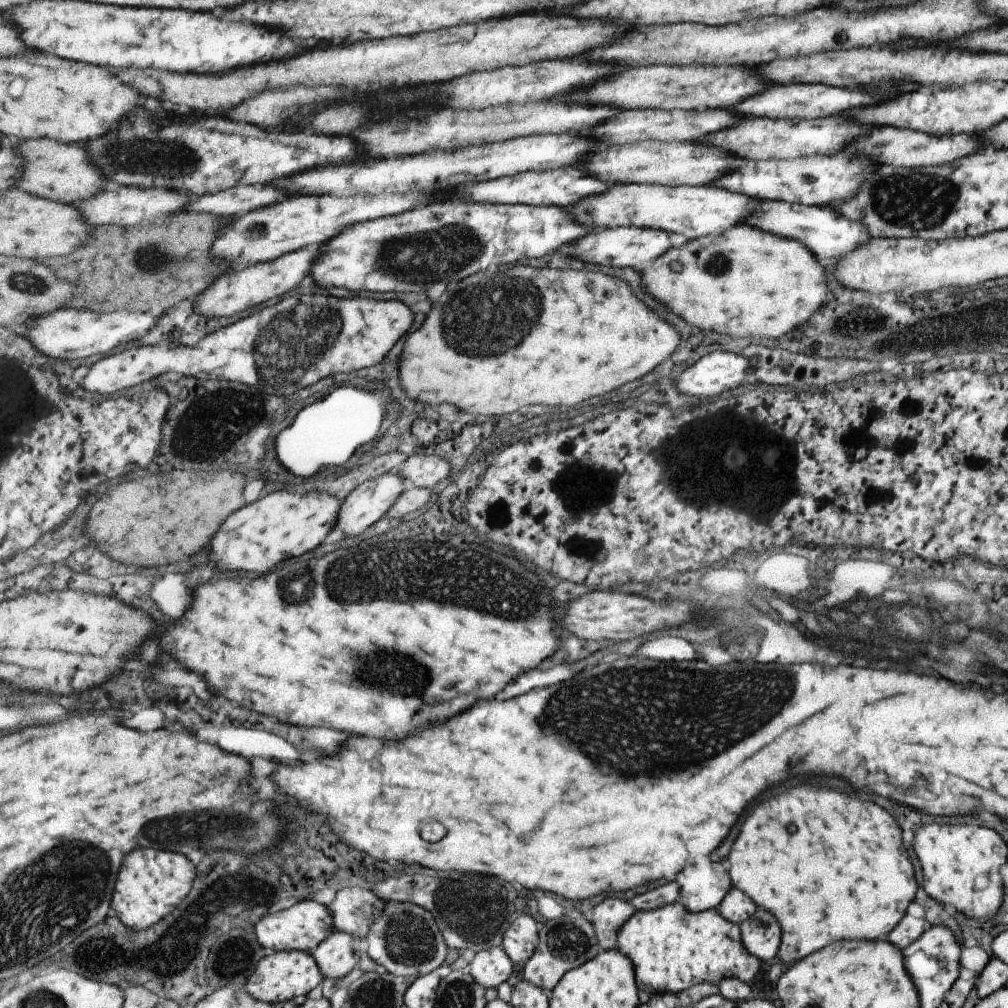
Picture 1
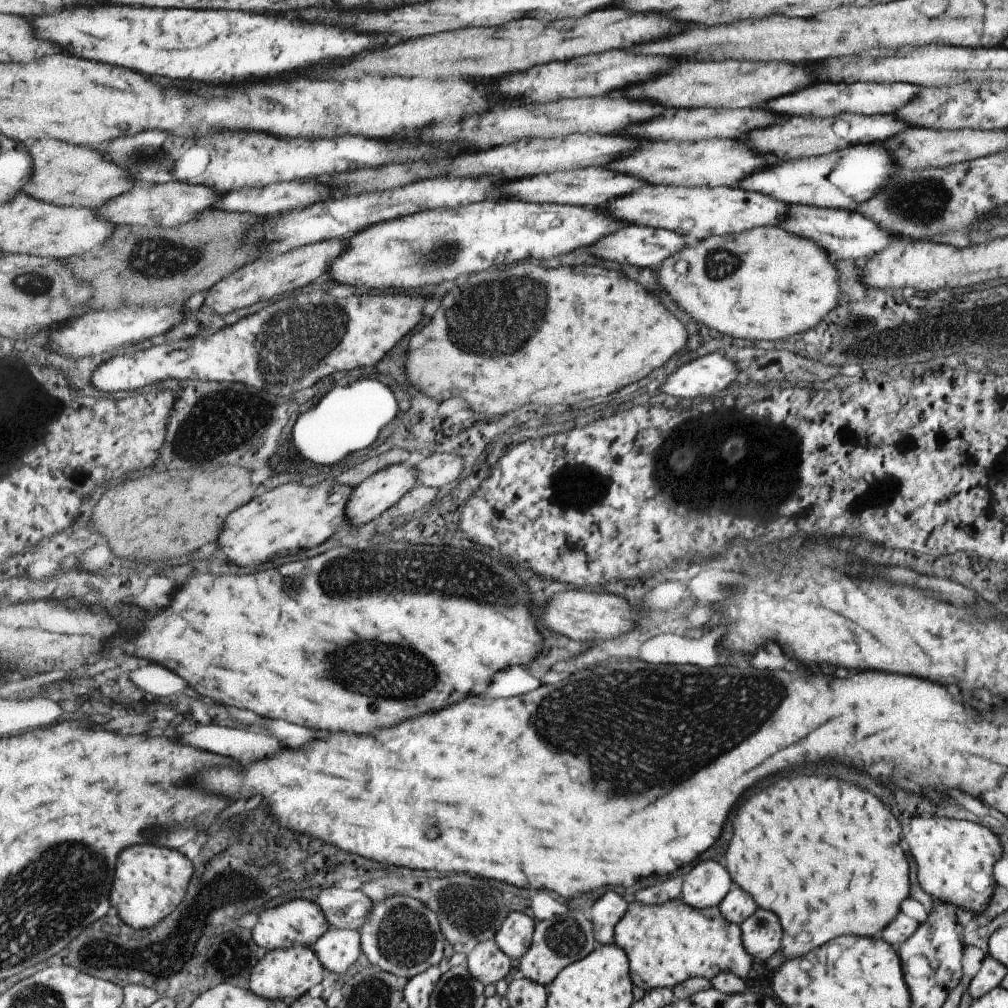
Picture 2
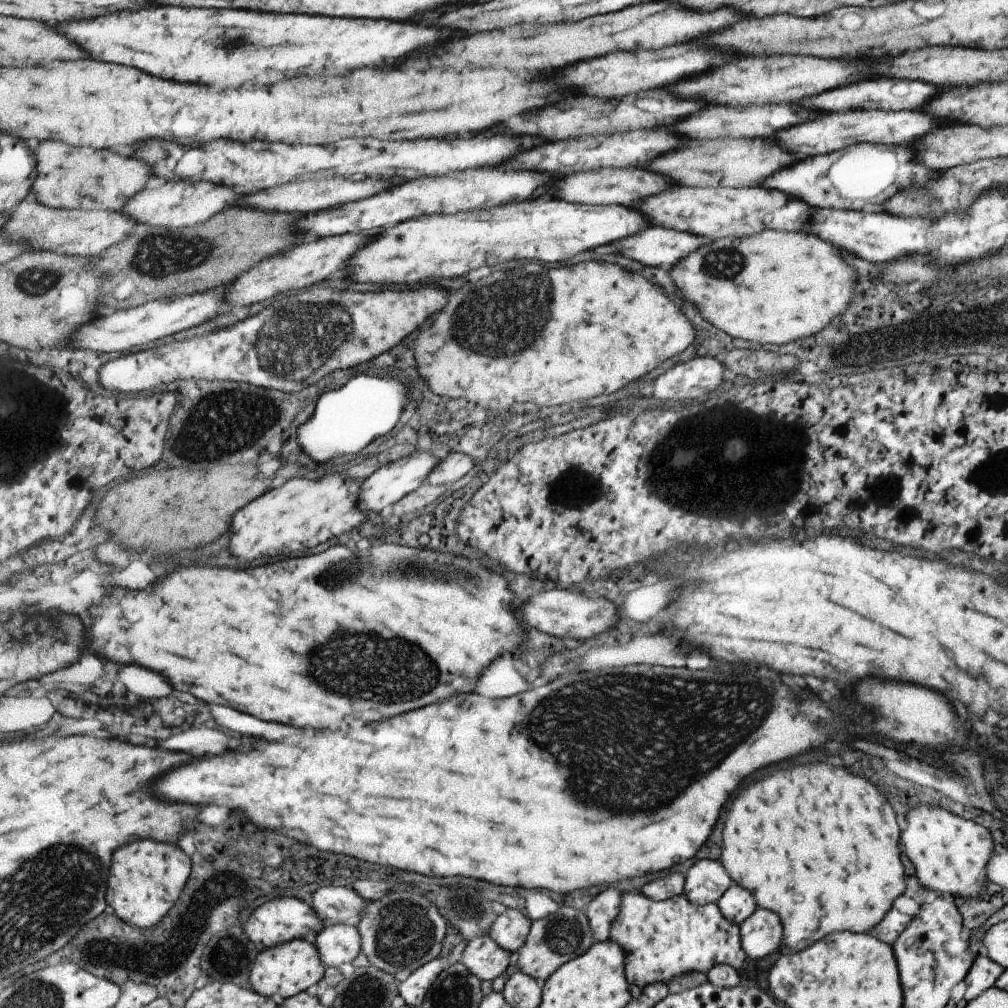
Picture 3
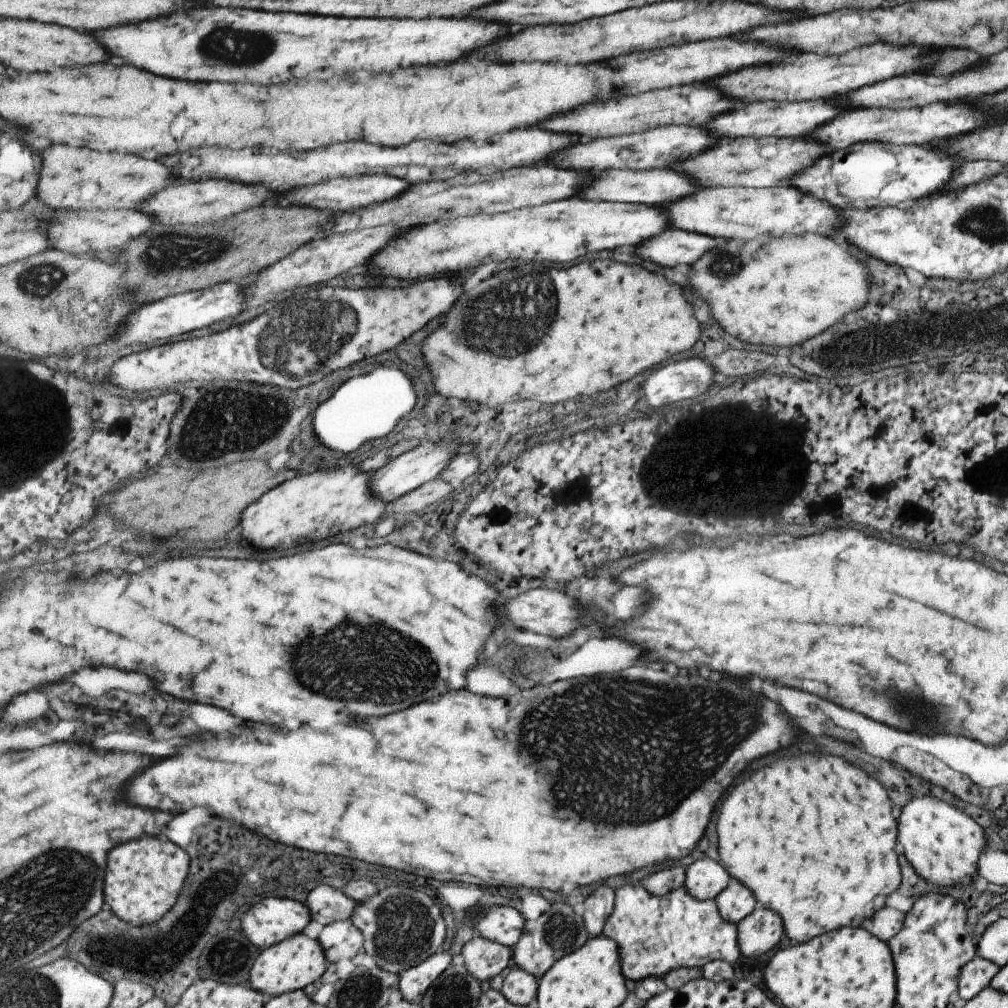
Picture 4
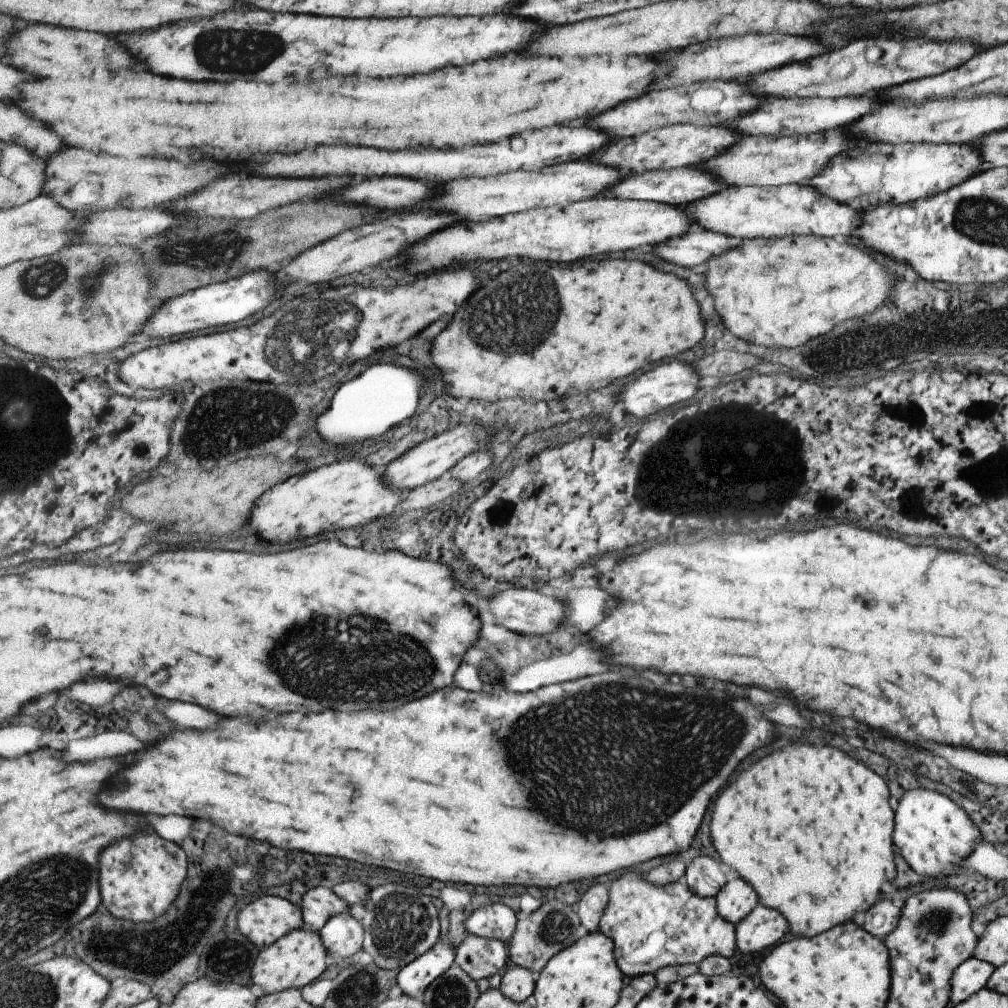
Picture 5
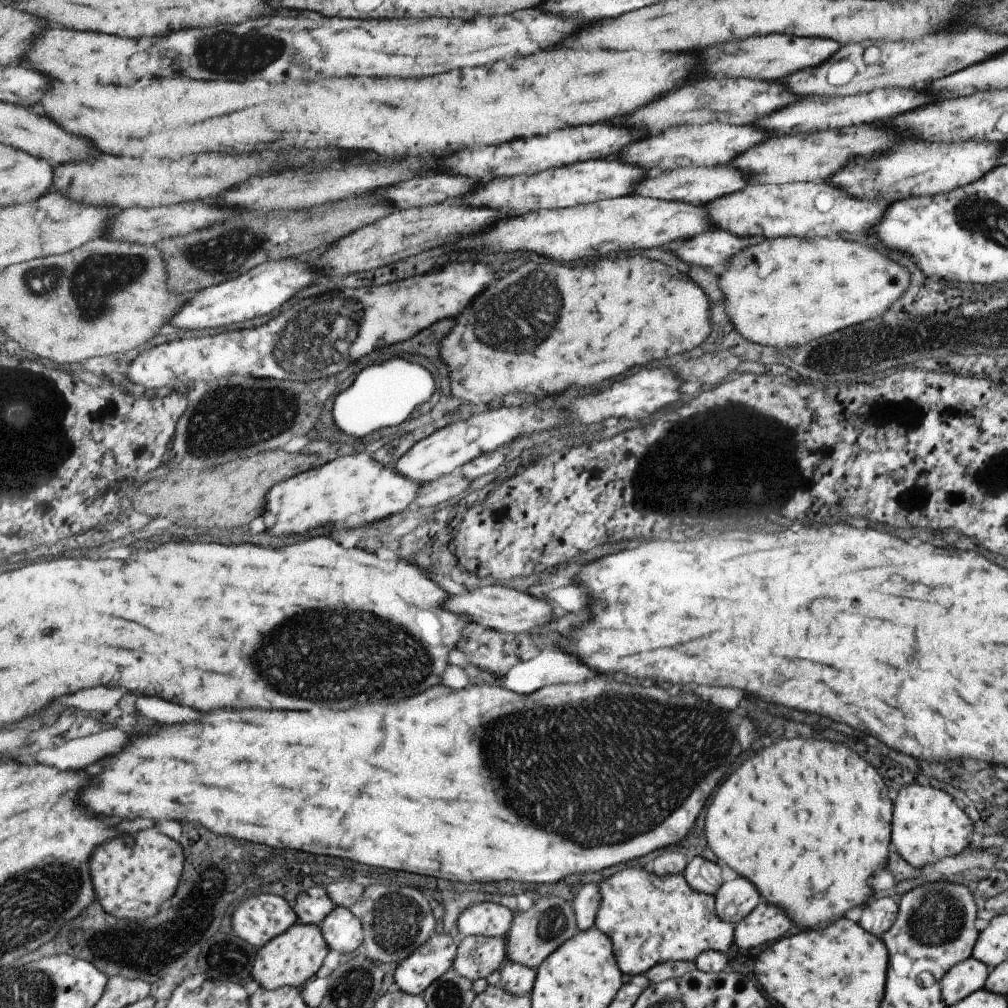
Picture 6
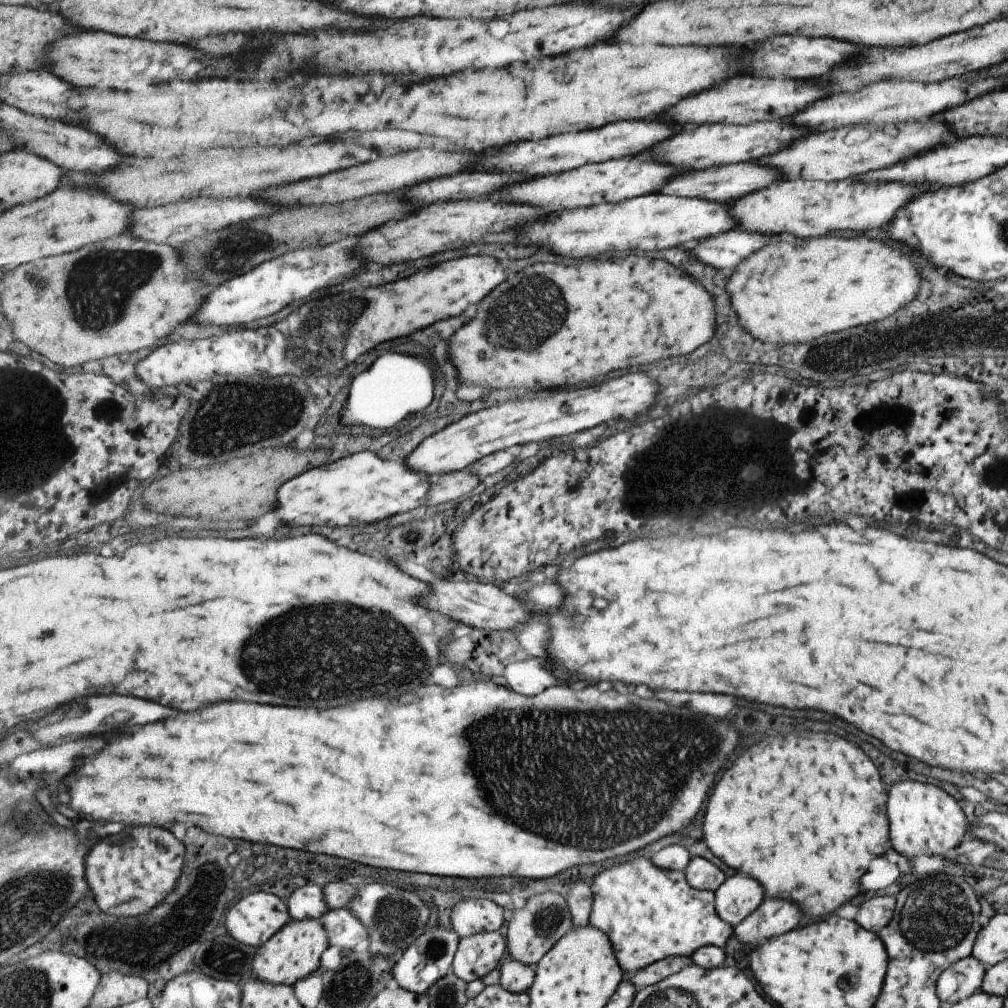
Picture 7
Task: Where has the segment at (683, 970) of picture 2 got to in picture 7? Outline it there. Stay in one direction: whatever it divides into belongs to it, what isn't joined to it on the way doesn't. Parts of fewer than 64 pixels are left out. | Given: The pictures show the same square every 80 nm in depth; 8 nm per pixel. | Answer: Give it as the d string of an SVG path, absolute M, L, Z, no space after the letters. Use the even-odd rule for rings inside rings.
M640 856L633 862L606 869L591 880L595 902L591 924L608 933L620 965L630 975L670 957L689 957L699 947L711 945L723 948L731 936L731 926L721 920L715 909L715 893L693 890L686 881L684 871L659 868L650 858Z

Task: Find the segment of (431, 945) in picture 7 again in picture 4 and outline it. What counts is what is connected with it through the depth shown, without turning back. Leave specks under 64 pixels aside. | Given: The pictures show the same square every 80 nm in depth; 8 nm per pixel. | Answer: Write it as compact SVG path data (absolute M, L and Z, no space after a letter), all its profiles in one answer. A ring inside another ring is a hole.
M441 951L417 967L409 969L400 977L399 991L403 998L413 1003L421 1003L433 982L455 961L449 953Z

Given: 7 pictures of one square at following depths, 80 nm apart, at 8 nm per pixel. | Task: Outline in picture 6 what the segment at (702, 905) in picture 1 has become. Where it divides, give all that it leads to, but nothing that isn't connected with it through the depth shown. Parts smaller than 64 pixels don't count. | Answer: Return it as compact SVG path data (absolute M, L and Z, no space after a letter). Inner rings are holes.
M693 857L681 874L691 890L714 895L722 885L719 866L701 857Z

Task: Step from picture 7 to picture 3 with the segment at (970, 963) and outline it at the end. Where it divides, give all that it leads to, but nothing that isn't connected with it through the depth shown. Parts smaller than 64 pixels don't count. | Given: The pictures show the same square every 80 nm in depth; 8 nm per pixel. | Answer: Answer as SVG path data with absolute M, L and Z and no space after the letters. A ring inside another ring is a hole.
M980 954L973 960L961 984L961 997L967 1002L977 998L989 987L994 986L994 980L1004 971L1002 966L993 962L985 954Z

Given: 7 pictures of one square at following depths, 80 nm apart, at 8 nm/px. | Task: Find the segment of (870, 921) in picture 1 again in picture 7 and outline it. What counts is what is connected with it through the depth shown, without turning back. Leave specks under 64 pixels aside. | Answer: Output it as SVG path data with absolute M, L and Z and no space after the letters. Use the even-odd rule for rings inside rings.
M791 732L787 736L763 738L761 742L757 742L755 746L749 746L747 750L743 750L739 754L739 758L733 762L733 766L729 770L725 770L725 776L721 776L721 784L717 784L717 788L713 788L713 796L709 796L707 806L705 806L701 828L703 828L703 838L705 838L707 848L723 864L733 868L735 874L741 872L741 875L755 878L765 892L764 898L783 898L783 900L795 902L805 916L821 918L825 914L831 914L841 904L849 902L853 896L859 894L859 878L867 870L869 862L883 854L883 844L885 842L889 844L888 820L885 820L885 798L887 798L885 788L879 780L875 766L869 762L869 758L863 756L863 752L859 748L855 748L853 744L849 744L843 738L837 738L833 734L813 734L813 732L811 734L809 732L797 734L797 732Z

